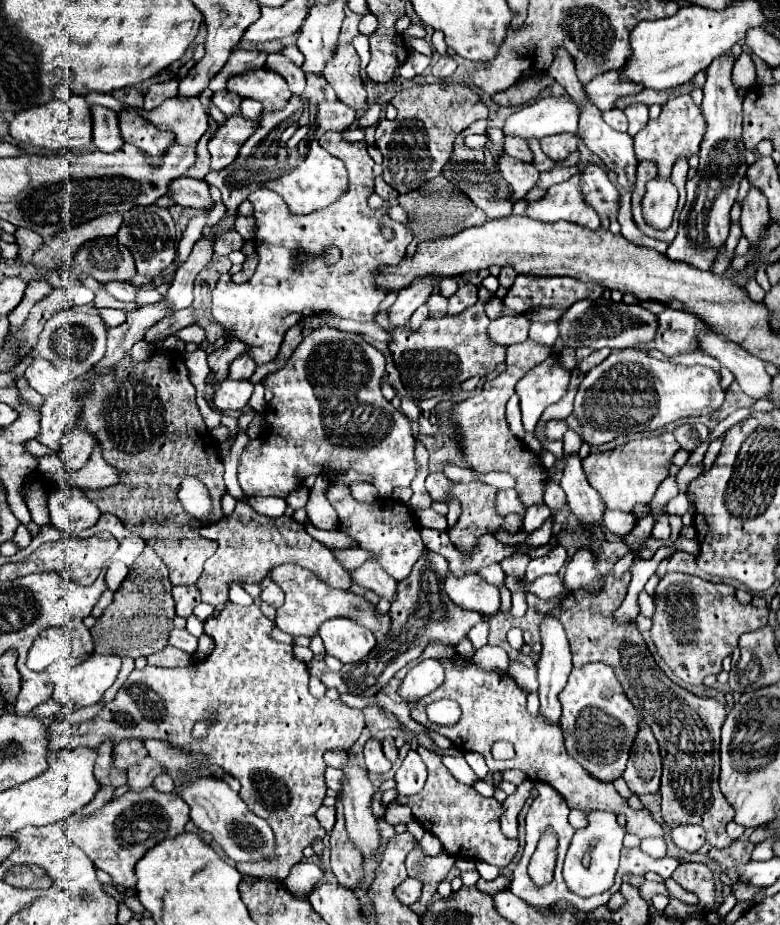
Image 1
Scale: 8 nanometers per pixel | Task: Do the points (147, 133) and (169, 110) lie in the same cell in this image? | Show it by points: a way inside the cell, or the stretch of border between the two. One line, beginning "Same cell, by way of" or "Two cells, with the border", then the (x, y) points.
Two cells, with the border (136, 110), (144, 119), (152, 122), (159, 130), (172, 132), (172, 135), (175, 135), (176, 143)

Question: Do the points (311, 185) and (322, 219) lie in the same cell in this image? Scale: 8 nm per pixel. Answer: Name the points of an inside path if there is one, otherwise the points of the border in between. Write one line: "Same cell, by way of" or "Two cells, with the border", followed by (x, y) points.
Two cells, with the border (272, 190), (283, 198), (293, 214), (312, 214), (317, 210), (328, 209), (345, 192), (348, 192), (350, 182), (347, 168)

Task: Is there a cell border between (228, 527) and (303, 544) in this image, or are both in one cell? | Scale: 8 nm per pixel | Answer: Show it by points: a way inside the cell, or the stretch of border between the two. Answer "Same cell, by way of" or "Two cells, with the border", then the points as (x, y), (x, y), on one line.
Same cell, by way of (242, 531), (253, 543), (269, 545), (275, 556), (303, 552)

